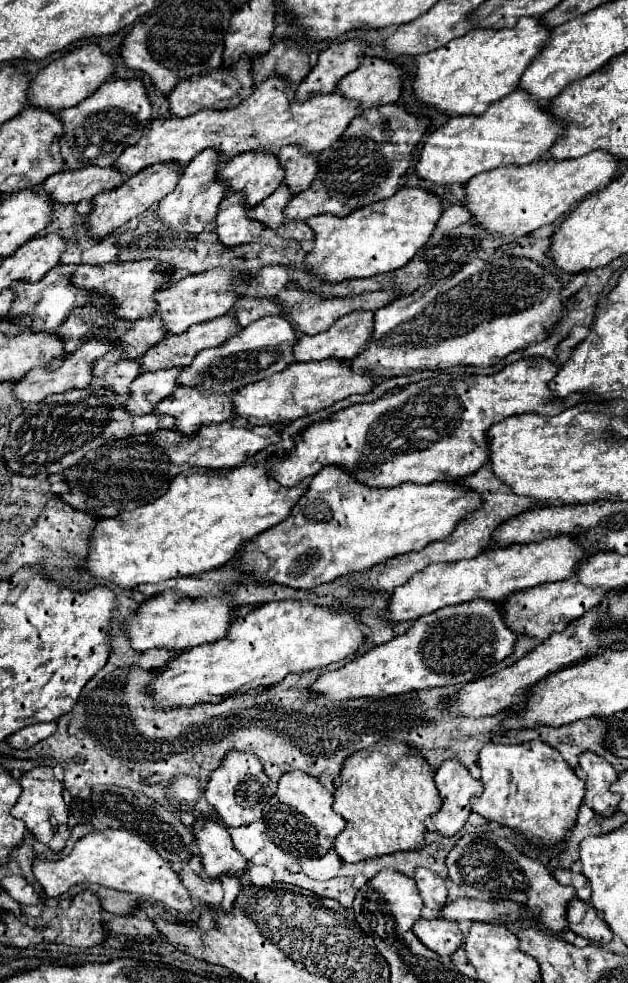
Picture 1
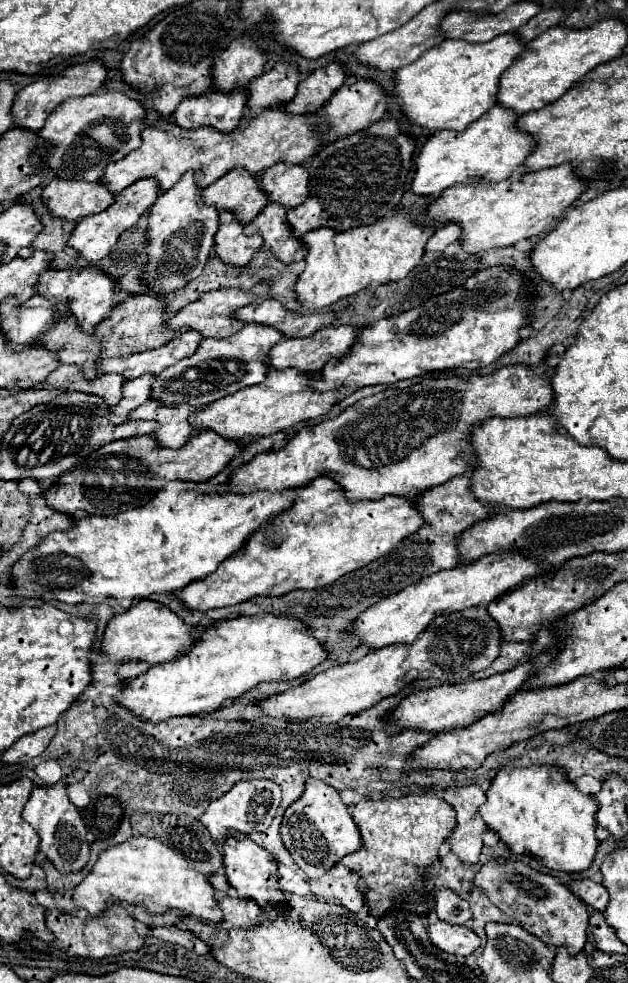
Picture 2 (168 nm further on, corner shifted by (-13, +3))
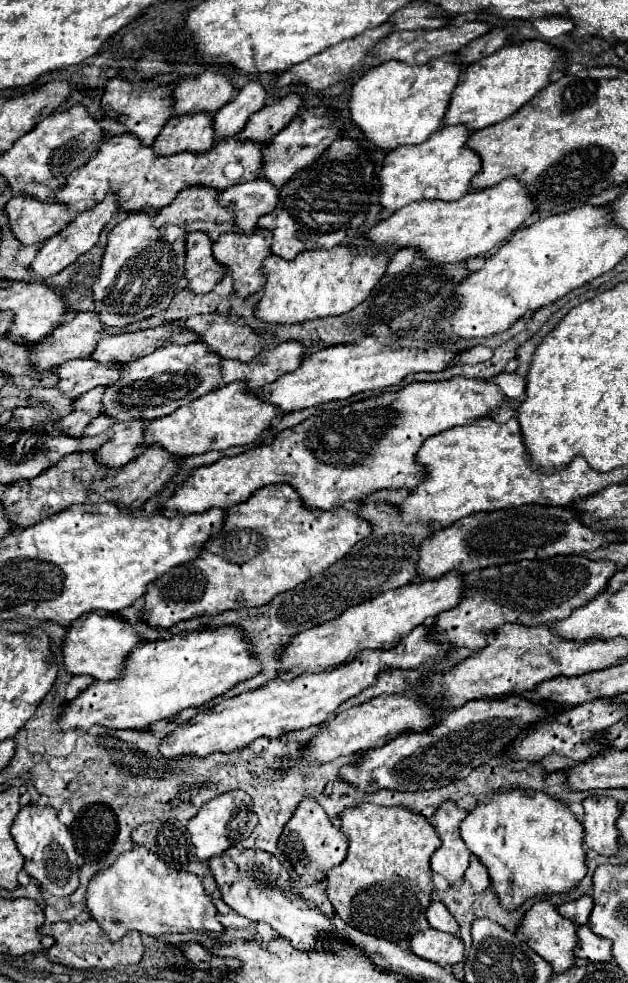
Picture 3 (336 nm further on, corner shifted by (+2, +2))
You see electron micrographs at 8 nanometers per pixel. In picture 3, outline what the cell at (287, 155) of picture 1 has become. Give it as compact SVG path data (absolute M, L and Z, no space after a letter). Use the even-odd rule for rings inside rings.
M254 179L220 191L218 203L234 207L236 231L250 233L262 215L274 211L278 203L278 189L266 179Z

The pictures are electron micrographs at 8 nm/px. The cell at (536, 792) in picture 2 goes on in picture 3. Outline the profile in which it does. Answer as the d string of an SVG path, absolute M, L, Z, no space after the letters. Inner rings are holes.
M496 791L488 803L478 803L478 807L468 813L460 825L462 839L468 851L480 859L486 867L492 887L506 911L516 911L522 903L540 895L560 895L570 893L586 877L586 853L584 853L584 827L576 821L568 805L552 799L544 793L534 791Z

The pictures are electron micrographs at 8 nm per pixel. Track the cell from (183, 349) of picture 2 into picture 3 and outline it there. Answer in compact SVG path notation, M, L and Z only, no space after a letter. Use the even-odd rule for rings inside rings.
M76 359L56 367L54 373L60 379L58 389L74 401L94 387L106 387L114 383L120 375L120 363L102 365L94 363L92 359Z

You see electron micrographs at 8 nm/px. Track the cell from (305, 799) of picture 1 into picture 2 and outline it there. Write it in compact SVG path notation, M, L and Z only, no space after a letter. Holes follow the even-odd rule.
M309 778L305 782L305 790L291 808L285 810L281 822L281 840L297 866L309 878L321 878L335 862L339 862L345 854L355 852L361 846L361 834L357 824L347 812L347 806L341 802L339 792L323 780Z

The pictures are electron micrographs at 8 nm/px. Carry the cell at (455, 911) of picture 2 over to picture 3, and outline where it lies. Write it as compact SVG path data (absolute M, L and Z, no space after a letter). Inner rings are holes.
M432 901L428 911L426 911L426 917L430 921L430 927L434 927L438 931L444 931L444 933L452 933L452 935L458 933L458 923L452 917L452 913L446 909L444 903Z

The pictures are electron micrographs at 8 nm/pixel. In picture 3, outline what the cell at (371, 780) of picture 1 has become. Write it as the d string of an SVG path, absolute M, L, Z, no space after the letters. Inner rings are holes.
M362 803L346 809L340 815L340 831L348 837L348 855L342 865L328 871L328 899L334 905L334 911L354 929L360 929L368 935L388 939L394 943L410 941L422 929L428 929L426 909L430 905L430 895L436 889L430 873L430 857L440 847L440 837L436 829L422 815L408 811L404 807L380 807Z

